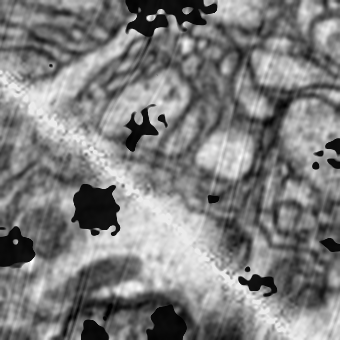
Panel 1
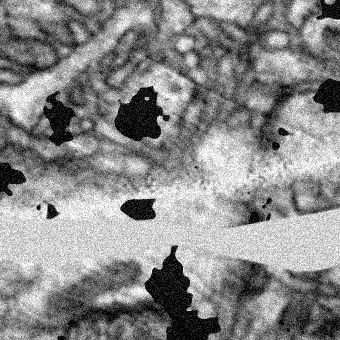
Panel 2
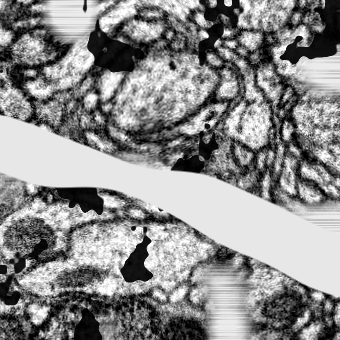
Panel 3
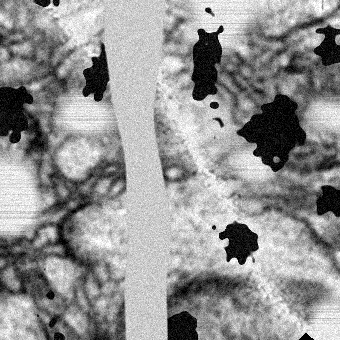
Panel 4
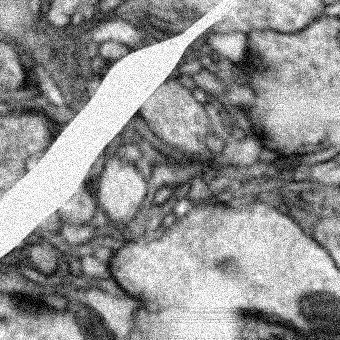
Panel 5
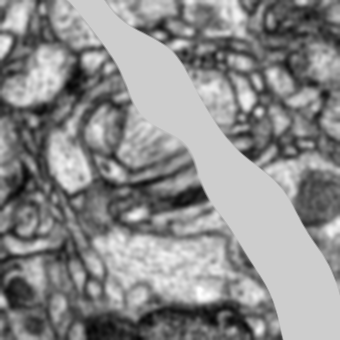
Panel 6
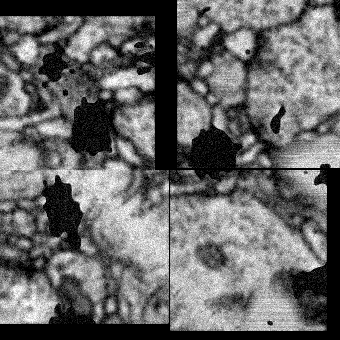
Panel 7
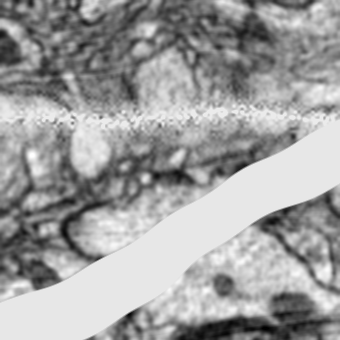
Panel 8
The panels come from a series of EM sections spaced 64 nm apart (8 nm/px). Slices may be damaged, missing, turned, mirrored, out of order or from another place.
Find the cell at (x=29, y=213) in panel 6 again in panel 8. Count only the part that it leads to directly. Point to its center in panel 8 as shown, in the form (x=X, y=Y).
(x=1, y=227)

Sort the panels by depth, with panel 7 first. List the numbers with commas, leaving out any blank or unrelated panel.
7, 5, 8, 4, 2, 1, 3, 6

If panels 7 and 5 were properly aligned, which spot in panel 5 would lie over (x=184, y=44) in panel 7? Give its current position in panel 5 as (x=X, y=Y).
(x=155, y=23)

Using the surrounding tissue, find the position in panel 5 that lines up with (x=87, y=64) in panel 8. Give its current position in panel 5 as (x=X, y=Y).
(x=63, y=69)

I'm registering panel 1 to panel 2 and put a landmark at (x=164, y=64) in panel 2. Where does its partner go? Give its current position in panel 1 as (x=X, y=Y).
(x=168, y=69)

